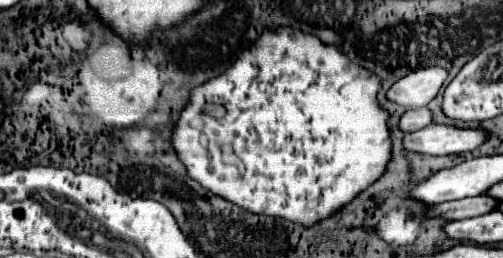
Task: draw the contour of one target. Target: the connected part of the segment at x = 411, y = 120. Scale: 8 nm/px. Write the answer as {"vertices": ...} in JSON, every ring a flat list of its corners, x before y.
{"vertices":[[428,107,408,109,400,119,400,129,408,133,408,131,418,131,430,123,432,123,432,111]]}

